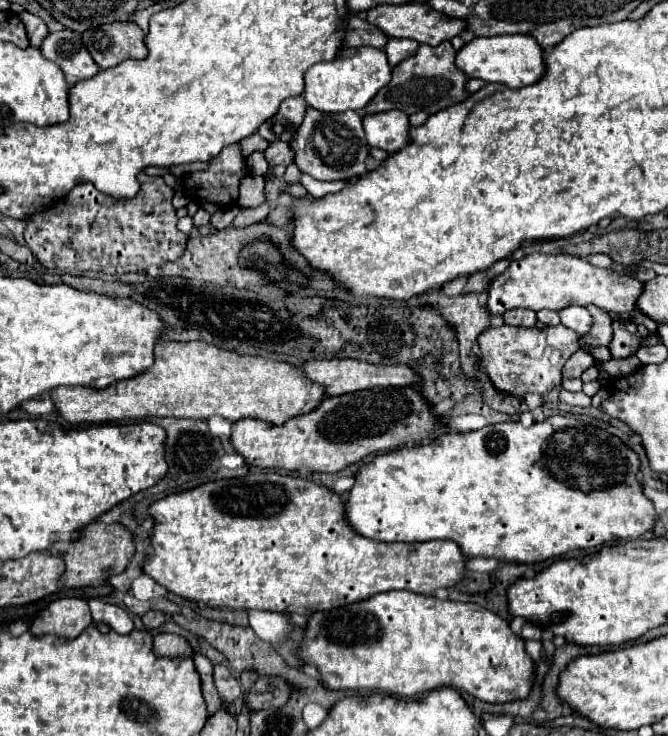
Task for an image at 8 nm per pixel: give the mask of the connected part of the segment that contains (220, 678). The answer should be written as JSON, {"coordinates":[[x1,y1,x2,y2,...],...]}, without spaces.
{"coordinates":[[215,665,215,687,219,691,219,697,225,705,231,705,231,701,235,701,241,695,241,685,235,679,235,675,223,667,223,665]]}

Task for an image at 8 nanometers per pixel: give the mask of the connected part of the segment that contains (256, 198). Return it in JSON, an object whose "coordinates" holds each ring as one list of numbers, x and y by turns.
{"coordinates":[[249,173,243,177,239,185,239,199,237,205,241,207,257,207,267,201,265,191,263,191,263,177,257,173]]}

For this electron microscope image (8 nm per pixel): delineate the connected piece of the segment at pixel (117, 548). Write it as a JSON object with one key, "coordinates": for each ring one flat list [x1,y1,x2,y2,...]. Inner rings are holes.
{"coordinates":[[97,523,81,529,79,537,59,545,59,553,65,561,65,573,61,575,61,585,65,587,87,587,89,581,105,581,113,575,119,575,129,565,129,559,135,551,133,535,119,523]]}

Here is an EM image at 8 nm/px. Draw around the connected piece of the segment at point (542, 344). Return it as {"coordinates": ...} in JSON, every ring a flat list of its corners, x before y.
{"coordinates":[[565,325,555,327,489,327,479,337,481,357,477,369,481,369,501,393,523,397,527,393,545,395,561,385,561,369,565,361,579,349,579,337]]}

